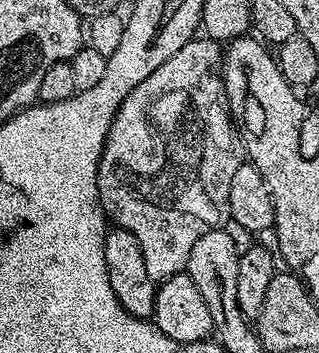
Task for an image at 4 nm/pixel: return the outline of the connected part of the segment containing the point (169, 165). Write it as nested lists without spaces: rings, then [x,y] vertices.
[[[208,38],[191,39],[127,94],[109,126],[97,167],[101,208],[116,227],[135,234],[153,281],[185,272],[195,242],[229,219],[231,177],[242,162],[243,141],[225,98],[222,45]]]

